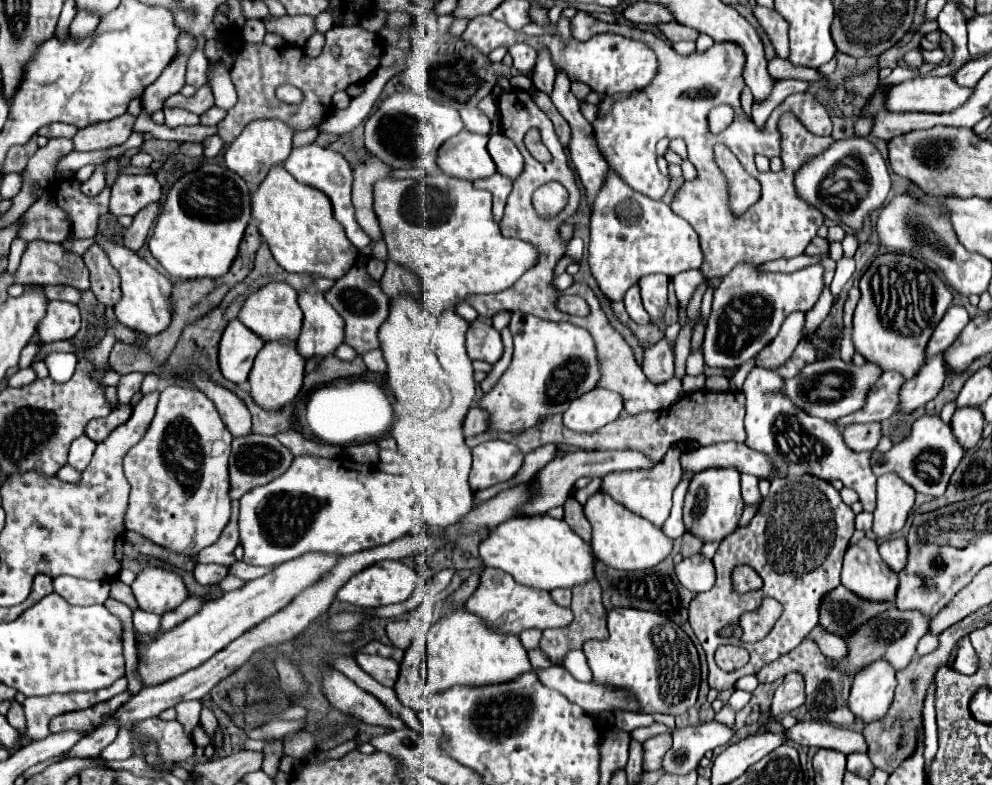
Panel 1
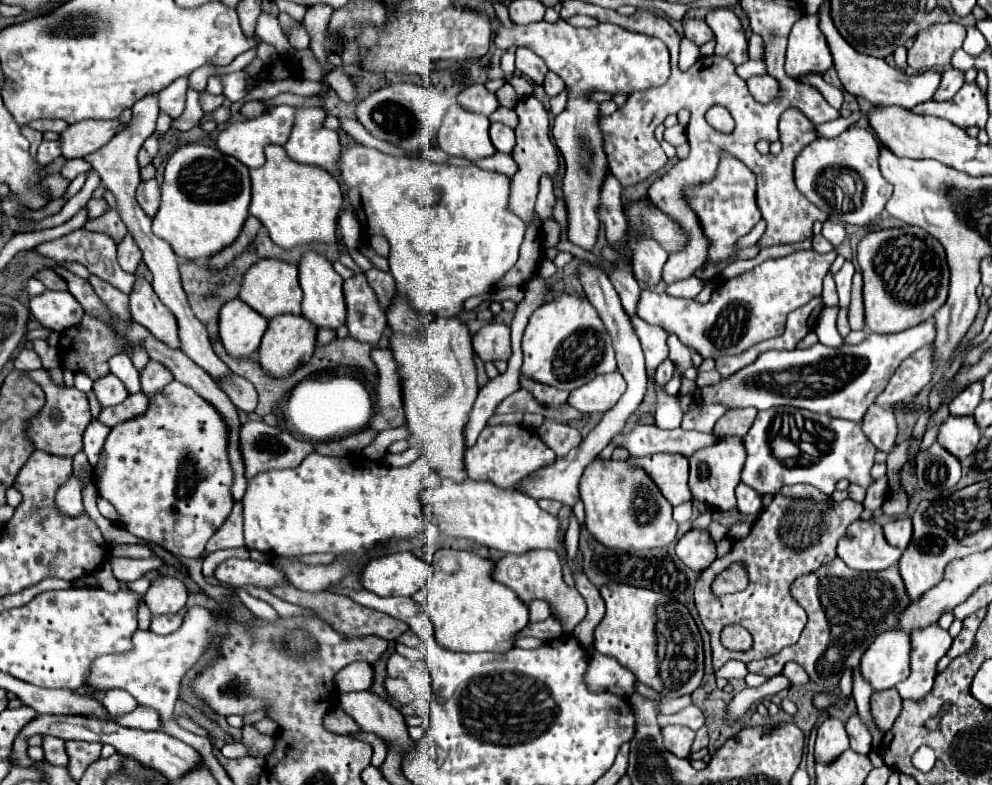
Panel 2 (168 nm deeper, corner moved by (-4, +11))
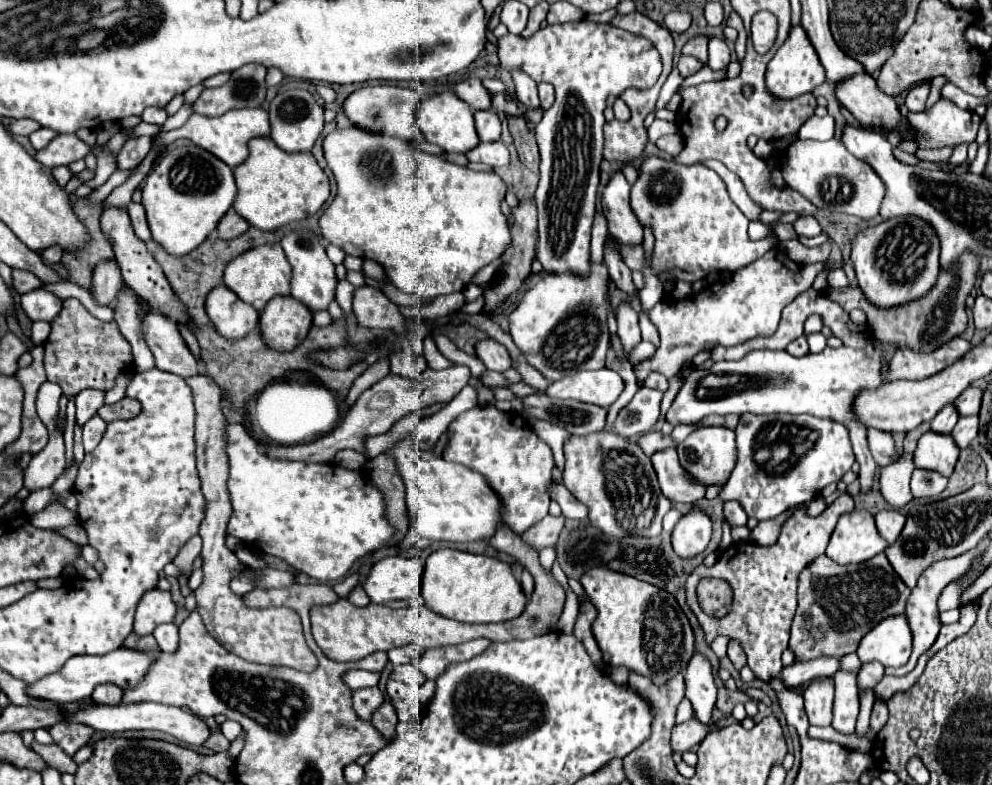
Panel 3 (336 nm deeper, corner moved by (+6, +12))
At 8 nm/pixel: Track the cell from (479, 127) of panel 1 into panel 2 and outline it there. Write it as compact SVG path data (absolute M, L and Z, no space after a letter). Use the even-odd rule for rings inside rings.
M484 85L466 87L466 89L458 95L458 105L464 107L466 111L480 113L480 115L484 115L484 117L490 117L490 115L498 109L496 95L490 93L490 91L486 91Z

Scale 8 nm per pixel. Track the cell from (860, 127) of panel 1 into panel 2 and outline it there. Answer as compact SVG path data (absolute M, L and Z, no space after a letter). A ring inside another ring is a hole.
M828 1L820 7L818 13L820 13L820 29L826 35L828 47L830 47L832 57L834 57L834 67L838 69L838 77L844 83L848 93L872 101L874 107L898 105L898 107L904 107L904 109L912 109L918 103L930 101L932 95L938 91L938 87L940 87L940 73L938 71L924 71L924 73L908 75L906 71L888 65L884 59L862 55L854 47L850 47L848 41L836 31L836 27L834 27L834 23L830 19Z

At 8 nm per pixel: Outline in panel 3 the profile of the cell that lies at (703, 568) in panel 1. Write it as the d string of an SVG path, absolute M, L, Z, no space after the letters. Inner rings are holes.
M694 506L680 518L672 532L674 552L682 558L694 558L706 550L712 536L712 522L706 512Z

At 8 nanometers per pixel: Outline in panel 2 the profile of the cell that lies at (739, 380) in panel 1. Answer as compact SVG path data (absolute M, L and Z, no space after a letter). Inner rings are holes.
M712 403L712 405L704 405L704 407L696 407L692 411L688 411L682 419L682 429L694 429L694 431L706 431L710 433L716 417L722 417L728 411L726 405Z

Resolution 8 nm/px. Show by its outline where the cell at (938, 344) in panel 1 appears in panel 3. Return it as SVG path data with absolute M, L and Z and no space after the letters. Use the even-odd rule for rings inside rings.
M870 340L866 350L854 350L848 346L840 348L824 348L820 354L808 354L796 358L784 350L754 350L736 362L714 362L714 366L706 370L694 370L680 392L676 394L666 420L676 424L700 424L704 416L710 414L812 414L818 418L830 418L834 422L842 422L850 430L850 440L854 446L856 462L860 464L860 484L862 492L868 492L874 476L876 462L868 450L866 428L854 418L852 400L856 390L876 388L882 382L880 368L884 364L884 354L890 358L894 354L894 346L882 346L878 340Z

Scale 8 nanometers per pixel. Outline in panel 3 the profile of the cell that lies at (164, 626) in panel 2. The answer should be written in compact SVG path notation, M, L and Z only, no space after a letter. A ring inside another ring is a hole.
M174 624L156 626L154 638L156 638L156 642L158 642L158 646L160 646L162 652L174 652L174 650L178 650L178 626L174 626Z

